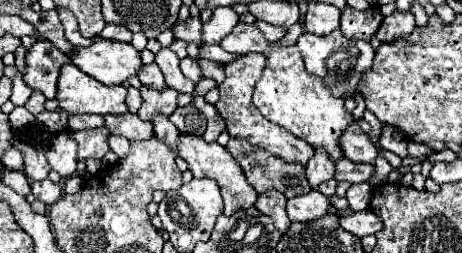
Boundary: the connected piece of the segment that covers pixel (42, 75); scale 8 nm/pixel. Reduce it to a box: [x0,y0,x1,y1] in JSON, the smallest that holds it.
[25,39,71,99]

